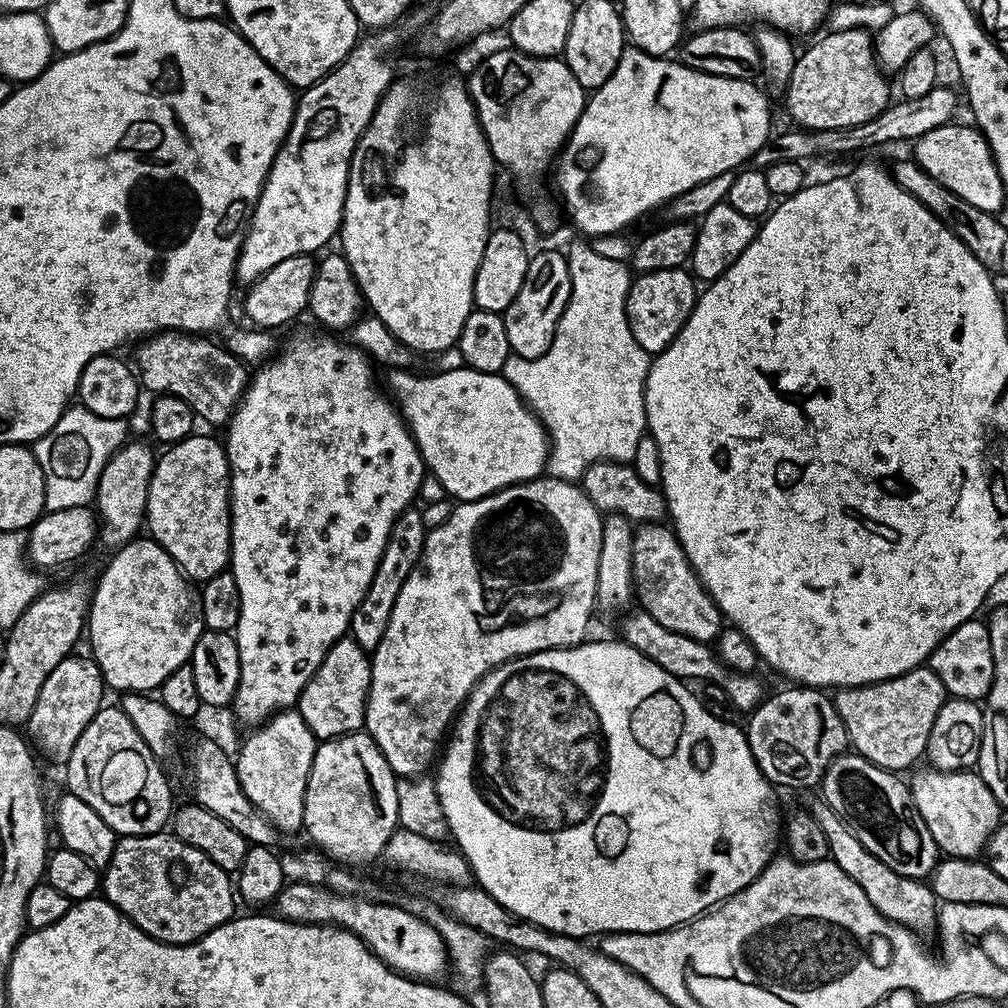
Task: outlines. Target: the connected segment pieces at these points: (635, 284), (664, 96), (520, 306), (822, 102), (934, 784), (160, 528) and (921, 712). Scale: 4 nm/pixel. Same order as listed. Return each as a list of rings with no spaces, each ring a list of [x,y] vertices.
[[[667,268],[646,272],[633,279],[628,290],[628,325],[642,350],[650,354],[662,351],[679,334],[696,304],[698,284],[691,271],[684,268]]]
[[[635,46],[625,47],[622,58],[618,58],[618,66],[614,66],[614,74],[602,82],[600,88],[595,89],[587,97],[582,114],[574,126],[574,130],[569,134],[568,140],[558,157],[558,167],[556,172],[556,184],[560,187],[560,196],[564,199],[564,208],[568,211],[568,216],[572,219],[572,224],[585,237],[588,236],[612,236],[615,232],[620,232],[623,228],[631,226],[635,220],[640,220],[648,211],[659,210],[674,198],[686,194],[694,186],[714,178],[714,174],[731,172],[747,165],[753,159],[757,150],[769,143],[770,133],[768,127],[772,124],[772,116],[768,113],[769,97],[756,89],[757,85],[750,80],[735,80],[734,78],[722,78],[721,76],[711,76],[705,72],[699,72],[693,68],[688,68],[685,64],[677,62],[672,58],[662,56],[651,56],[642,49]]]
[[[563,251],[560,252],[540,252],[531,257],[528,261],[526,278],[510,306],[502,314],[504,325],[506,326],[506,338],[509,349],[521,360],[536,360],[546,350],[550,350],[552,339],[556,337],[556,327],[562,318],[562,314],[568,305],[568,299],[572,293],[572,275],[568,269],[568,257]]]
[[[862,28],[829,31],[827,35],[817,44],[810,45],[804,53],[801,51],[797,55],[793,76],[789,80],[787,91],[782,96],[782,102],[788,107],[789,118],[796,123],[793,125],[804,130],[824,131],[862,126],[878,114],[882,114],[890,104],[888,84],[884,81],[887,79],[876,62],[873,37]]]
[[[924,766],[910,780],[910,787],[914,806],[918,814],[922,814],[922,822],[926,822],[930,838],[934,838],[945,857],[957,856],[970,860],[987,849],[988,839],[1002,823],[1002,809],[979,774],[972,770],[939,772],[936,768]]]
[[[199,434],[169,444],[163,451],[152,465],[146,528],[189,580],[203,582],[225,571],[232,554],[228,453],[221,441]]]
[[[921,666],[876,684],[839,689],[834,703],[846,726],[849,745],[879,768],[900,774],[903,768],[910,767],[927,753],[930,730],[934,730],[934,718],[938,718],[945,699],[940,676],[934,674],[931,667]]]

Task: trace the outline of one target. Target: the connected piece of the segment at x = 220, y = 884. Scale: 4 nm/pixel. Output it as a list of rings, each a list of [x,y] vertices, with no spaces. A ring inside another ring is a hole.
[[[156,832],[153,836],[120,836],[117,839],[116,849],[112,852],[110,862],[102,872],[102,892],[117,910],[124,913],[133,924],[137,924],[147,936],[152,936],[155,940],[163,942],[163,944],[194,944],[210,930],[222,926],[227,920],[233,919],[234,916],[234,911],[232,912],[232,896],[234,900],[233,877],[225,872],[222,867],[216,865],[202,850],[180,841],[176,835],[165,834],[164,832]]]

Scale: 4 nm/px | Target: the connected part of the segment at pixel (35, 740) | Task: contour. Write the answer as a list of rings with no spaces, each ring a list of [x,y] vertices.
[[[68,655],[50,672],[38,692],[38,699],[26,725],[26,732],[29,732],[27,735],[33,747],[38,752],[44,752],[50,761],[60,766],[67,765],[74,743],[105,701],[103,698],[106,685],[100,667],[90,656],[76,655]]]

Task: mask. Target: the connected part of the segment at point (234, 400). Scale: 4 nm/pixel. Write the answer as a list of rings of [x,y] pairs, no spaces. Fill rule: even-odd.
[[[176,330],[155,333],[139,345],[134,368],[138,379],[152,394],[182,398],[201,421],[227,425],[232,419],[240,397],[248,387],[250,372],[245,361],[232,355],[227,347],[218,345],[204,334],[181,334]],[[144,344],[144,345],[143,345]]]

